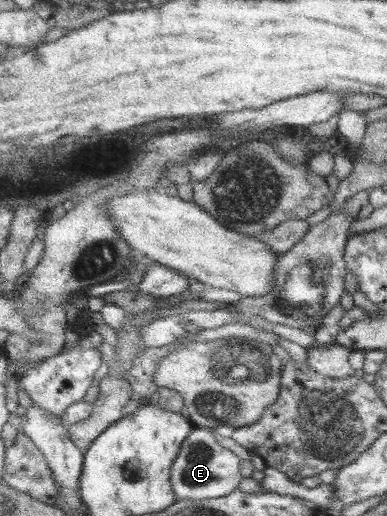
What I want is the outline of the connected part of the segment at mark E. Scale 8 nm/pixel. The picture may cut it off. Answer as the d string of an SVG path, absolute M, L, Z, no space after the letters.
M194 427L190 436L182 445L180 456L176 458L170 474L170 483L173 484L174 493L180 500L204 500L222 498L241 488L242 473L240 471L241 459L230 449L222 447L212 429Z

